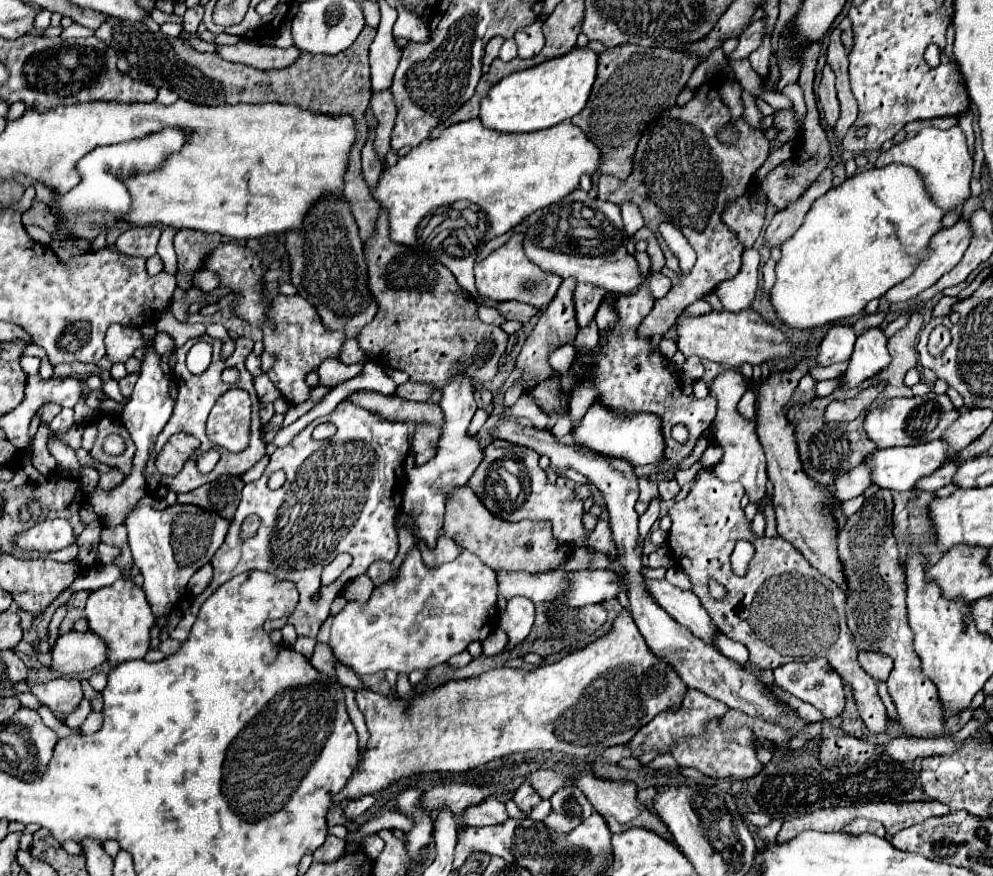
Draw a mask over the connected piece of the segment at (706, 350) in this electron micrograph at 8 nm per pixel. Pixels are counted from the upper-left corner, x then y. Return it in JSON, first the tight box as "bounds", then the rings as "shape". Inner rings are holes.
{"bounds":[677,308,793,366],"shape":[[[747,308],[741,312],[711,312],[699,318],[689,318],[689,316],[679,316],[677,318],[677,344],[679,350],[689,358],[689,356],[699,356],[705,360],[713,360],[719,364],[727,366],[741,366],[741,364],[763,364],[763,362],[773,362],[789,356],[793,352],[793,346],[787,342],[785,334],[765,322],[755,308]]]}

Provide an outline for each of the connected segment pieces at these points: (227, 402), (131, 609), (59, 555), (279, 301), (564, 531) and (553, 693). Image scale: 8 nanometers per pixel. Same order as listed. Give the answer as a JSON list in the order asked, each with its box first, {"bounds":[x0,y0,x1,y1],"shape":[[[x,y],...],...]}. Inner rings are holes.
[{"bounds":[207,390,251,452],"shape":[[[227,390],[213,406],[207,420],[207,438],[231,452],[241,452],[249,444],[251,400],[245,390]]]},{"bounds":[85,578,155,666],"shape":[[[121,578],[111,586],[91,592],[87,606],[85,606],[85,618],[89,622],[89,630],[97,632],[97,636],[109,646],[107,662],[111,666],[117,666],[125,660],[145,658],[145,654],[149,650],[149,642],[151,642],[149,632],[155,624],[155,616],[139,586]]]},{"bounds":[37,542,77,562],"shape":[[[73,542],[71,546],[57,550],[57,552],[37,552],[37,558],[51,558],[57,562],[73,562],[77,558],[77,544]]]},{"bounds":[263,296,347,404],"shape":[[[277,296],[271,304],[271,310],[269,310],[269,316],[265,320],[265,326],[263,326],[263,344],[265,344],[265,352],[267,354],[273,354],[275,356],[275,364],[273,368],[267,372],[267,376],[271,378],[271,382],[277,386],[277,390],[281,392],[281,396],[291,404],[303,404],[307,398],[309,398],[309,392],[311,388],[307,386],[305,378],[309,372],[315,372],[319,368],[319,364],[327,358],[339,358],[341,354],[341,348],[345,344],[347,336],[345,332],[341,330],[327,330],[317,314],[317,310],[301,296]]]},{"bounds":[469,440,619,560],"shape":[[[493,440],[485,448],[485,458],[479,464],[479,468],[475,470],[469,486],[479,496],[479,500],[485,504],[485,508],[503,520],[509,520],[509,522],[517,522],[517,520],[525,520],[525,518],[551,520],[553,536],[557,540],[567,542],[567,544],[575,542],[577,546],[593,548],[611,560],[617,560],[617,556],[619,556],[617,546],[611,536],[609,522],[599,519],[594,530],[588,533],[583,526],[583,514],[585,514],[583,502],[581,500],[577,502],[577,494],[571,488],[567,488],[567,486],[557,488],[557,486],[549,484],[547,474],[539,468],[539,454],[531,448],[517,446],[517,444],[511,444],[505,440]],[[513,482],[519,482],[519,486],[509,488],[509,486],[513,486]]]},{"bounds":[333,610,687,804],"shape":[[[625,610],[615,620],[609,634],[597,638],[577,652],[563,656],[559,662],[535,668],[533,672],[503,666],[483,672],[477,678],[451,680],[441,688],[411,698],[409,702],[401,698],[387,698],[371,690],[357,690],[355,700],[365,716],[369,742],[361,752],[359,764],[345,784],[345,790],[341,790],[337,798],[333,798],[333,804],[339,804],[341,800],[361,798],[361,794],[365,796],[381,792],[401,778],[409,778],[413,774],[467,772],[471,768],[517,752],[553,750],[569,754],[573,758],[587,758],[597,750],[629,742],[637,734],[637,730],[649,724],[659,712],[665,712],[669,706],[683,702],[685,692],[687,686],[669,664],[651,654],[631,614]]]}]

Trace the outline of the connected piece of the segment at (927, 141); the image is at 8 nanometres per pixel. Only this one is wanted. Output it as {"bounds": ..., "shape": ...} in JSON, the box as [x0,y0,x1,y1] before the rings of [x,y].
{"bounds":[875,126,973,212],"shape":[[[953,126],[949,130],[939,130],[939,128],[921,130],[917,136],[903,140],[901,144],[893,146],[887,152],[881,152],[875,166],[883,168],[887,164],[905,164],[905,166],[915,168],[921,174],[929,196],[943,212],[951,212],[957,206],[963,206],[965,200],[969,198],[969,180],[971,180],[971,172],[973,172],[973,158],[967,150],[967,140],[959,126]]]}

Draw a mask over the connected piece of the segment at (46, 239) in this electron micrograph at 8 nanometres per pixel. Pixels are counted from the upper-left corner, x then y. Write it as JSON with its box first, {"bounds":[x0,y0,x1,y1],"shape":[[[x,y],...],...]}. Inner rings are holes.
{"bounds":[25,226,51,245],"shape":[[[27,226],[25,227],[27,234],[32,240],[35,240],[36,242],[42,243],[44,245],[49,245],[51,242],[51,237],[48,232],[43,230],[42,228],[38,226]]]}

